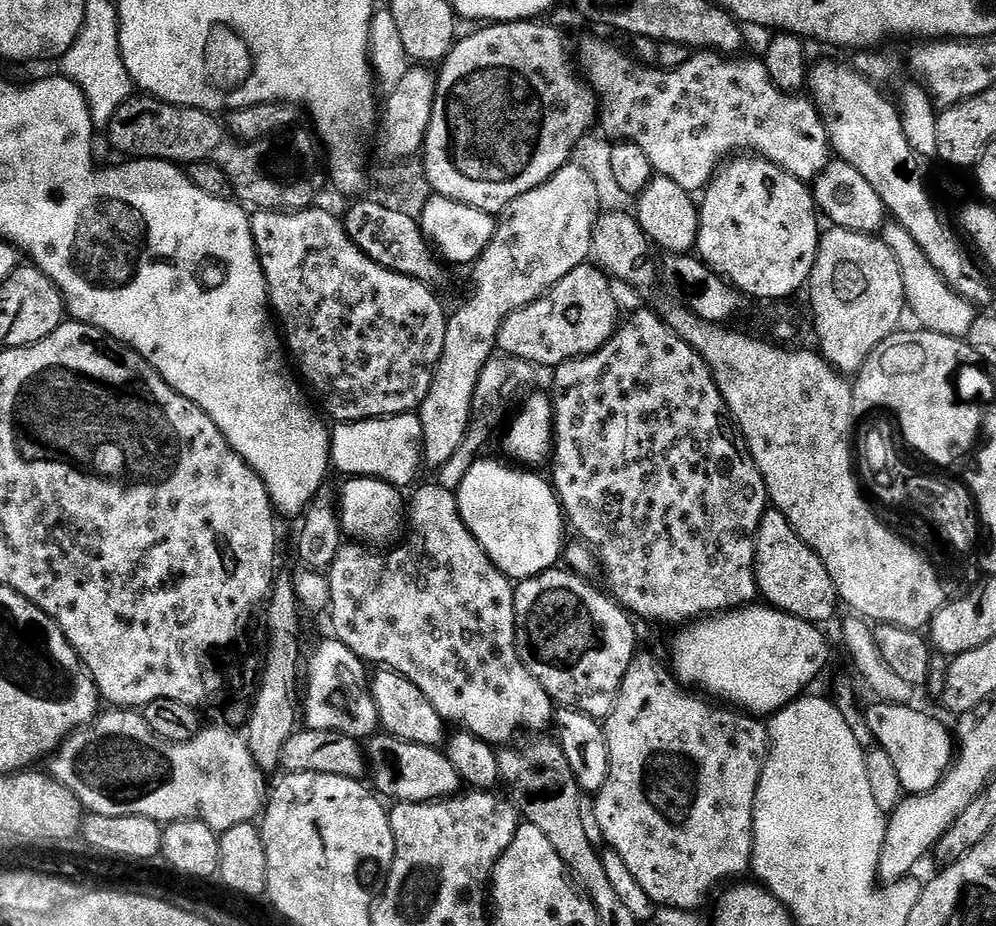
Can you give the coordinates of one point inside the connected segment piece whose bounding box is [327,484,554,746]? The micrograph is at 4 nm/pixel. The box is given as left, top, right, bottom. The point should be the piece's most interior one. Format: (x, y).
(436, 610)

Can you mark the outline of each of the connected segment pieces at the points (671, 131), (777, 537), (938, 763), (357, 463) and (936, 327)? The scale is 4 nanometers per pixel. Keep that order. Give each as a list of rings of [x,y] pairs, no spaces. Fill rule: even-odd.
[[[608,40],[586,41],[580,48],[581,61],[579,60],[579,63],[582,65],[586,83],[592,89],[598,101],[598,128],[601,128],[612,139],[612,142],[627,142],[638,146],[642,150],[642,154],[646,154],[646,158],[650,158],[652,170],[656,176],[670,178],[670,182],[682,186],[682,190],[686,190],[690,194],[703,193],[712,183],[721,165],[733,154],[755,154],[759,159],[769,160],[771,164],[777,164],[779,168],[786,170],[794,178],[805,182],[815,181],[816,177],[822,174],[822,170],[830,163],[830,145],[826,134],[826,126],[820,117],[820,111],[811,99],[801,98],[800,96],[785,96],[783,92],[780,92],[778,86],[774,86],[763,59],[736,60],[740,58],[732,54],[721,54],[715,50],[700,50],[689,56],[692,57],[685,64],[680,64],[677,68],[670,69],[669,72],[663,72],[660,68],[647,68],[646,65],[639,64],[634,57],[627,56],[618,45],[611,44]]]
[[[765,512],[756,535],[756,587],[771,607],[805,620],[807,624],[824,626],[836,612],[836,587],[818,554],[790,526],[782,513]]]
[[[876,702],[870,708],[872,738],[879,747],[894,758],[898,778],[905,793],[919,794],[932,792],[948,775],[954,764],[954,736],[948,733],[944,724],[939,724],[932,716],[919,712],[916,706]]]
[[[405,414],[402,416],[385,416],[383,420],[353,420],[351,422],[340,422],[335,425],[334,431],[331,433],[332,437],[332,464],[340,472],[345,472],[345,477],[372,477],[378,480],[384,480],[386,483],[397,486],[405,486],[416,476],[416,471],[422,468],[422,457],[424,455],[424,435],[422,434],[422,422],[419,415]]]
[[[893,220],[887,221],[880,231],[880,237],[890,247],[902,270],[905,303],[909,313],[913,313],[921,323],[919,325],[925,331],[942,334],[944,337],[965,339],[978,315],[977,307],[953,291],[938,270],[935,270],[918,242],[914,241],[910,232],[901,224]]]

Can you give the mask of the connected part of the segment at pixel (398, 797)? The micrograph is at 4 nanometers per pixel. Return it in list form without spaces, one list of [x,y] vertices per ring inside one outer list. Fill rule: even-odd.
[[[387,734],[377,735],[372,742],[370,758],[374,763],[375,772],[376,766],[378,768],[374,788],[381,797],[393,796],[393,801],[396,802],[423,804],[455,797],[461,791],[462,779],[440,748],[398,740]]]

